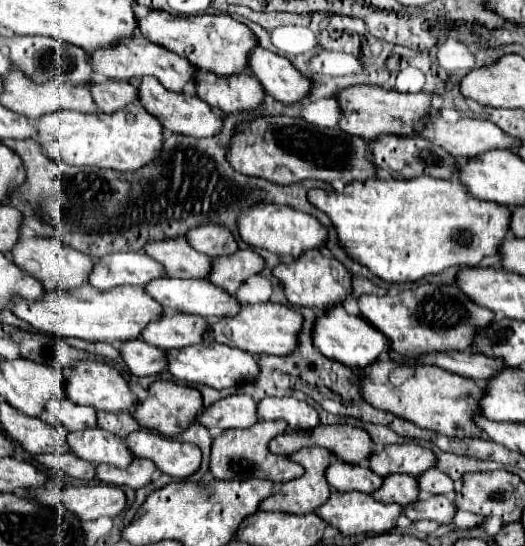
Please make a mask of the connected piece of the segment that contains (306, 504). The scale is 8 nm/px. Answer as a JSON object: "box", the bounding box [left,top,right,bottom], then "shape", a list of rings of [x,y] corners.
{"box":[261,447,333,515],"shape":[[[309,447],[309,449],[301,449],[301,451],[293,453],[291,459],[305,467],[305,475],[299,477],[299,479],[293,479],[289,483],[277,485],[275,493],[261,503],[263,511],[281,511],[281,513],[303,515],[303,513],[313,513],[323,503],[327,503],[327,495],[331,495],[331,491],[333,491],[331,485],[325,479],[325,471],[327,471],[327,467],[331,465],[331,459],[333,459],[331,451],[325,451],[323,447]]]}

